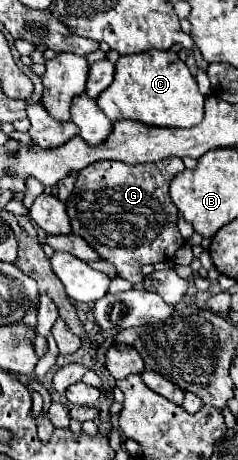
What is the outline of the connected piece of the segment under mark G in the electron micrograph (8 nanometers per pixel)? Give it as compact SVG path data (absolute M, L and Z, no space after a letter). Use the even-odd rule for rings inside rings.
M181 158L139 166L103 160L83 168L77 174L75 190L65 202L71 232L85 238L103 260L111 262L119 278L135 286L143 284L141 266L167 262L185 244L177 230L179 212L169 196L169 182L183 168Z

